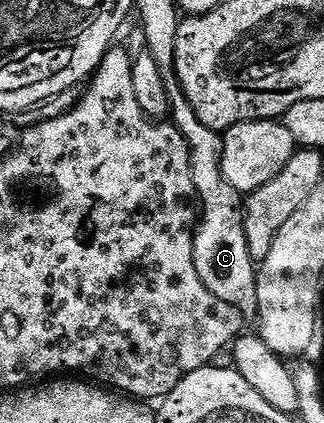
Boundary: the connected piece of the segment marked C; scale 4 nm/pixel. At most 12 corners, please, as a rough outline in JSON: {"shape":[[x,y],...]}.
{"shape":[[182,94],[201,219],[195,265],[219,300],[259,314],[245,200],[223,177],[220,133]]}

